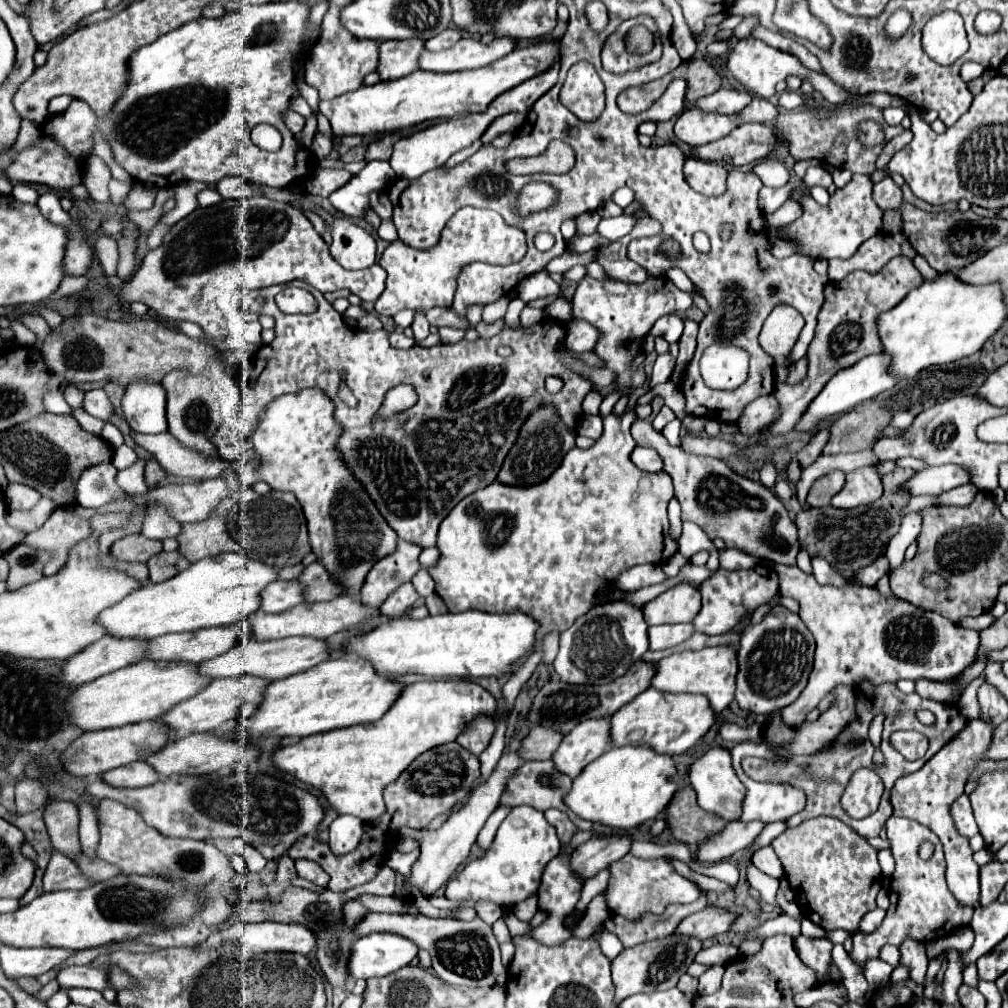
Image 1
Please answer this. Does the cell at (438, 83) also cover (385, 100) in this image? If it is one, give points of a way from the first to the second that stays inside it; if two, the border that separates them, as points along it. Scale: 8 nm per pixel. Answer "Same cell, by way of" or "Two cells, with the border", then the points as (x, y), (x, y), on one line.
Same cell, by way of (393, 100)

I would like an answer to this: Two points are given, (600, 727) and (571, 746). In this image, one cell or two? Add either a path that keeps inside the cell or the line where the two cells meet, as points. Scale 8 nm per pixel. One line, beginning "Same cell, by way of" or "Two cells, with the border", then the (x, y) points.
Same cell, by way of (598, 738)

